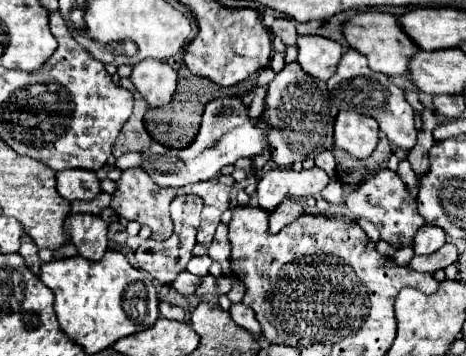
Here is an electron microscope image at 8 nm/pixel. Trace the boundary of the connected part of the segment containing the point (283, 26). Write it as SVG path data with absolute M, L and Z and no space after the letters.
M276 19L276 21L272 23L270 31L272 31L274 35L278 35L286 47L296 45L296 37L298 37L298 35L296 35L296 27L294 27L294 21L292 21L292 19Z

